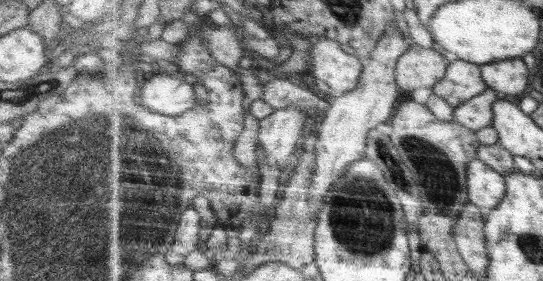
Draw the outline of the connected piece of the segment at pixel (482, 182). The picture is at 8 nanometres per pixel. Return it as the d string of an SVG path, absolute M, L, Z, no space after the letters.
M478 158L469 166L469 194L480 208L495 209L507 197L507 177Z

